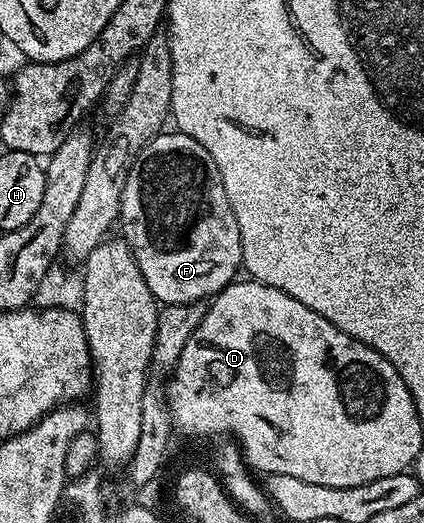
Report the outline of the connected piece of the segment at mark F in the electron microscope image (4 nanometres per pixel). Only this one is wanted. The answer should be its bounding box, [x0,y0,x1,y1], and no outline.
[119,132,242,305]

